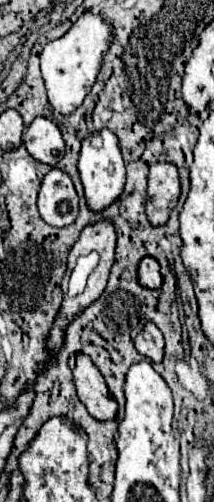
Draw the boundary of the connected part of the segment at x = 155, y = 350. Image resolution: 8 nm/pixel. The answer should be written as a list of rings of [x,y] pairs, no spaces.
[[[147,322],[143,332],[135,338],[135,348],[141,356],[149,358],[151,362],[163,360],[163,334],[153,322]]]

